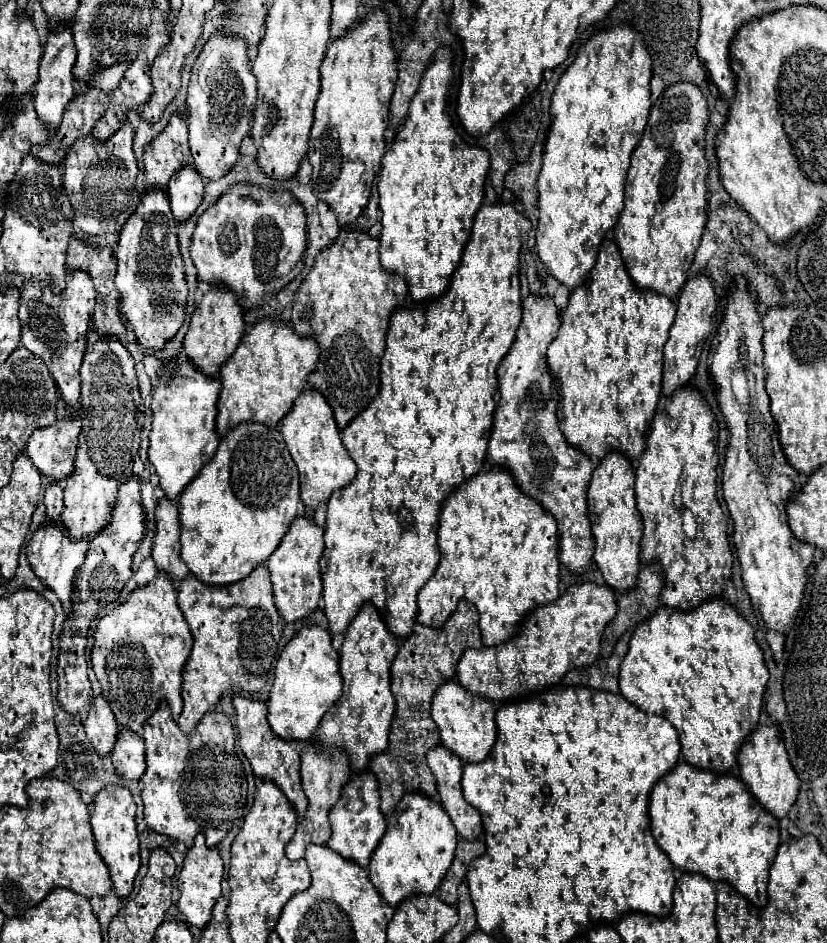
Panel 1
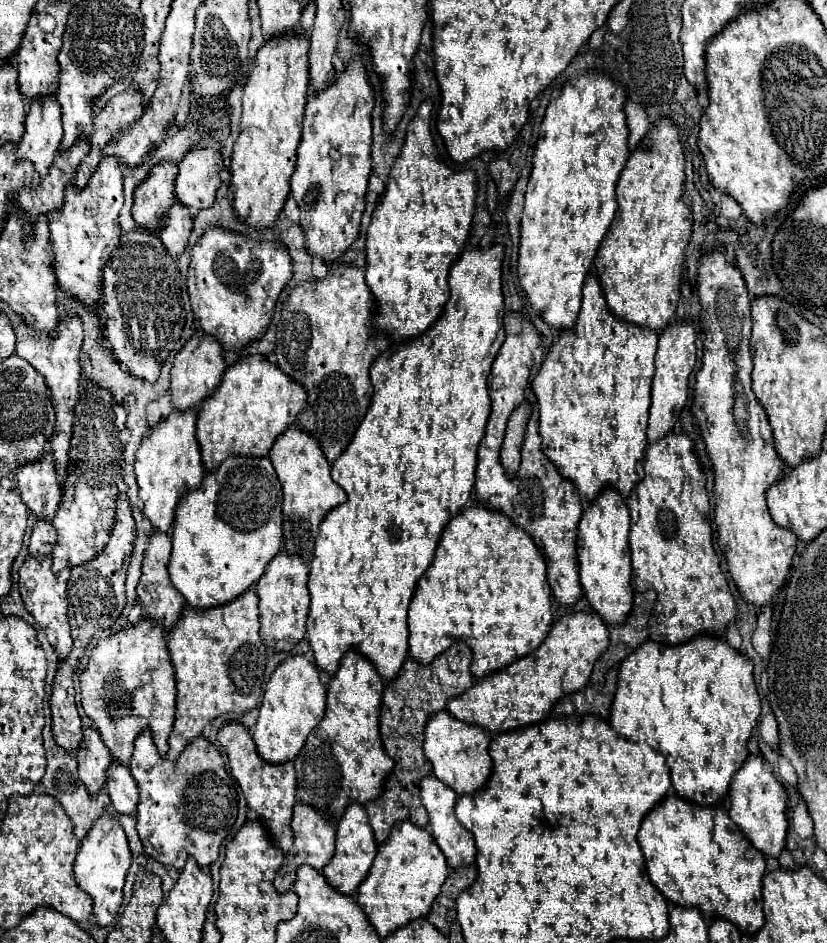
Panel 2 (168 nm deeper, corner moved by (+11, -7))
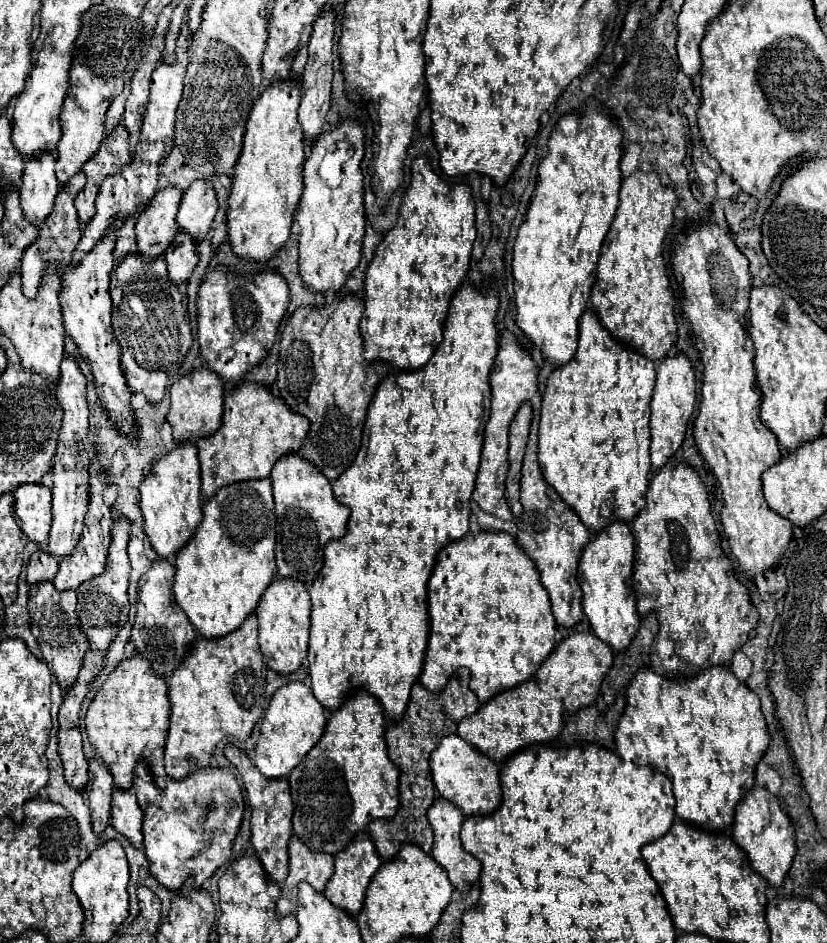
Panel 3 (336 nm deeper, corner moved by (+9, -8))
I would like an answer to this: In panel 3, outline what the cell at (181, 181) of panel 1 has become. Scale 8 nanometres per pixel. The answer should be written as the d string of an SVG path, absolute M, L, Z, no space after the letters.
M180 231L178 239L174 239L164 257L168 263L170 281L174 281L176 285L186 285L190 281L194 267L198 265L196 243L184 231Z

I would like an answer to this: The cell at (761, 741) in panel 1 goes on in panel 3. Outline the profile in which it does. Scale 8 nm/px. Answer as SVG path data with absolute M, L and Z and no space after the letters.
M754 787L736 807L732 839L734 843L738 843L738 847L744 849L750 867L754 867L754 871L758 871L758 875L762 875L772 889L784 885L786 873L796 853L796 843L794 843L794 827L788 815L782 811L776 795L768 793L766 789Z

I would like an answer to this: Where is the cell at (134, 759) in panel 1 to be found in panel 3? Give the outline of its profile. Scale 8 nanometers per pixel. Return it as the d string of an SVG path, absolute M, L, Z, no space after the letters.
M114 791L112 797L112 819L110 825L128 841L134 849L142 849L142 811L136 803L136 797L130 791Z

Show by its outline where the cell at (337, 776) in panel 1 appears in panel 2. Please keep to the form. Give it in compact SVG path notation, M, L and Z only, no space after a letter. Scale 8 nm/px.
M302 802L294 804L294 816L292 816L292 832L294 832L294 848L290 852L286 852L284 856L284 864L280 866L280 870L276 872L274 878L274 886L278 892L288 892L294 884L296 878L296 868L300 864L310 864L316 870L322 870L326 866L326 862L332 858L334 854L334 840L336 840L336 826L332 826L334 822L330 818L326 818L320 810L316 810L314 806L304 806Z

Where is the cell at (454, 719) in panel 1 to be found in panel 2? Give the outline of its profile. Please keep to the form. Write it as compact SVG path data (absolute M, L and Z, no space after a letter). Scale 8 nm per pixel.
M440 710L430 716L424 728L424 754L432 762L432 770L436 778L440 778L446 786L456 790L456 794L468 794L480 790L480 786L486 784L490 770L492 770L492 760L488 754L488 744L492 736L488 730L470 724L470 722L460 722L448 710Z

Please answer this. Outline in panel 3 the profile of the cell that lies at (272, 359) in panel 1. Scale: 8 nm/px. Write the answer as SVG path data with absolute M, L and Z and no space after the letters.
M244 383L238 389L226 393L224 399L224 417L218 433L212 433L206 439L196 441L198 459L200 459L200 477L202 499L210 499L220 487L248 481L248 479L266 479L272 465L290 453L296 453L302 447L302 441L308 433L306 419L294 415L286 403L276 399L270 389L254 383Z

